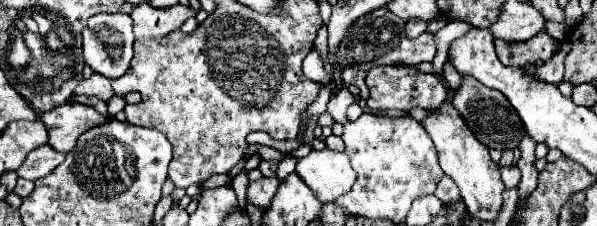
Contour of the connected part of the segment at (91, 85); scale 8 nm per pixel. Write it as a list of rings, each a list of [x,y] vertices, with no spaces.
[[[98,73],[92,75],[90,79],[82,79],[78,83],[78,87],[74,89],[74,95],[96,95],[96,97],[100,97],[104,101],[108,101],[108,99],[114,97],[110,81],[106,77],[100,77]]]

